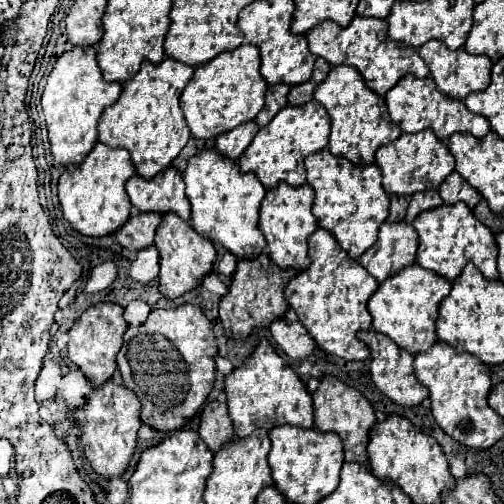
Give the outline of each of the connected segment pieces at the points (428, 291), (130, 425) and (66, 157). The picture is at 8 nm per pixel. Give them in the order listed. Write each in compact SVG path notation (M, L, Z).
M411 265L401 269L397 275L389 277L385 283L369 299L369 313L373 317L373 329L391 337L401 349L417 355L427 351L433 343L437 343L435 321L439 315L439 303L449 295L451 283L433 271L427 271L419 265Z
M109 379L101 387L95 387L85 407L75 415L79 439L85 447L85 457L89 459L95 473L105 479L121 477L135 453L137 447L137 431L141 427L141 403L133 391L119 383L119 379Z
M73 47L71 53L63 53L43 91L41 107L47 121L49 131L49 143L51 143L51 155L61 165L81 163L85 155L95 147L97 143L97 121L105 107L113 105L119 99L121 85L107 83L101 75L101 69L95 59L93 47Z

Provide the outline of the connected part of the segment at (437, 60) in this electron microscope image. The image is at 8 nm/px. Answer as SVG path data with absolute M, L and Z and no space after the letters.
M433 39L433 41L427 41L421 49L419 49L419 55L421 59L427 63L429 71L431 71L431 77L437 85L437 89L451 97L451 99L459 99L463 101L469 93L477 93L477 91L483 91L489 81L491 81L491 59L485 57L485 55L469 55L465 49L457 49L457 51L449 51L441 41Z

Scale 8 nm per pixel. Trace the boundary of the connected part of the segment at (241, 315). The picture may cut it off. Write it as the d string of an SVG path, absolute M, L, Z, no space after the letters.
M241 259L237 263L237 271L231 277L229 293L221 299L219 305L219 319L225 329L231 331L233 339L247 339L255 329L269 327L273 321L281 319L289 303L285 299L285 287L289 279L297 275L295 269L281 269L271 263L271 259Z

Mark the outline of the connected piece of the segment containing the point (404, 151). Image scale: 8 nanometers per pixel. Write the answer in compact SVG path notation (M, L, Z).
M429 129L413 135L403 133L397 141L383 145L375 155L375 165L381 169L383 189L393 195L413 195L419 191L437 189L455 171L455 159L451 151Z

